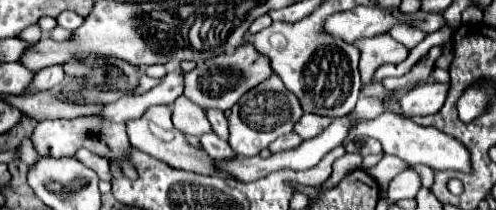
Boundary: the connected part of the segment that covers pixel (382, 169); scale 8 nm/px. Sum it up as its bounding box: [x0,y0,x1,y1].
[369,154,409,190]

